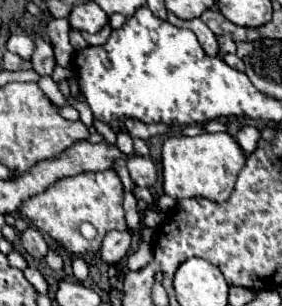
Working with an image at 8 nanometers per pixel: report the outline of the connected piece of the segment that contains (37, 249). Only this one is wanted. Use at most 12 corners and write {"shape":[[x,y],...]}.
{"shape":[[29,227],[21,243],[33,259],[45,259],[49,247],[43,235]]}

